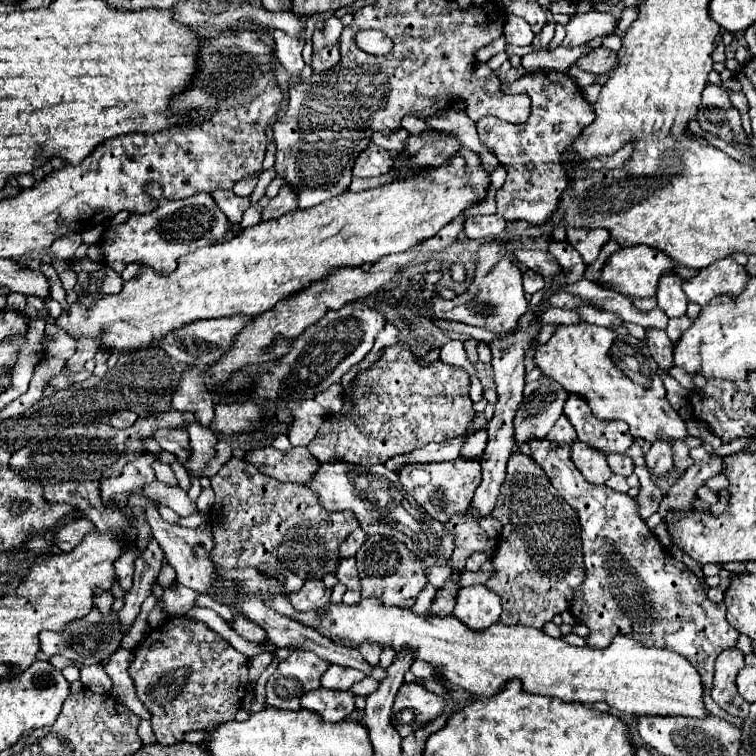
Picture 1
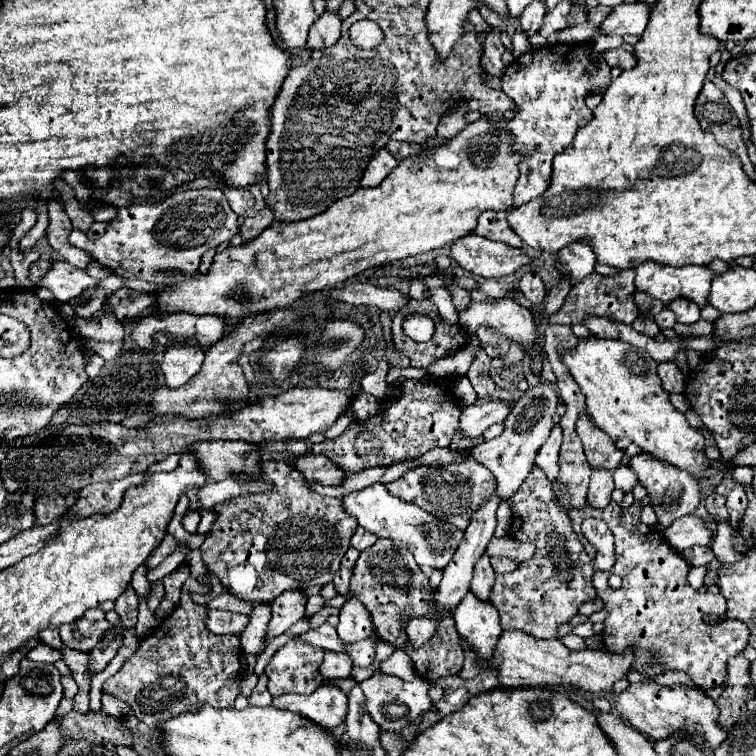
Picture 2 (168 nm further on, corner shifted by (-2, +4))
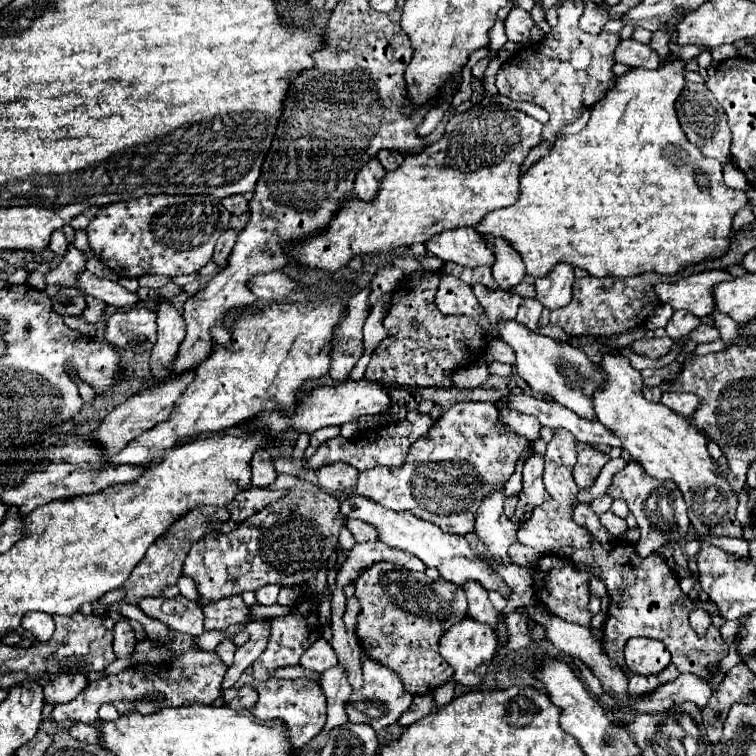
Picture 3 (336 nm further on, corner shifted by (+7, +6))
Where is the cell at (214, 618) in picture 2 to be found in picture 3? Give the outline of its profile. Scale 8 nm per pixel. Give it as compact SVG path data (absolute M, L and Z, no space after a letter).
M175 596L175 598L147 598L139 602L139 608L149 616L171 630L187 636L199 636L203 632L203 612L201 608L193 602L187 600L185 596Z

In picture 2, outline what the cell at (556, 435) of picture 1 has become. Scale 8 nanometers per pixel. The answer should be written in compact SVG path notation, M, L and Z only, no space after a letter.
M556 424L552 428L552 432L550 432L548 442L536 454L536 466L540 466L546 472L548 480L554 480L556 474L558 474L558 462L556 462L556 458L560 454L560 444L562 444L562 428Z

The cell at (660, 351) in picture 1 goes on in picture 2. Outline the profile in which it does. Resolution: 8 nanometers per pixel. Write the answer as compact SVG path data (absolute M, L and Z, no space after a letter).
M674 360L660 362L658 364L658 376L662 380L664 390L668 390L670 394L684 390L684 374L678 370L678 366L676 366Z

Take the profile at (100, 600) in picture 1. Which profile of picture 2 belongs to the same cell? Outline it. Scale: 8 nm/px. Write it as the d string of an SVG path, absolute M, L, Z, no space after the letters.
M90 608L76 622L62 626L60 636L64 638L64 644L68 648L90 652L100 642L100 638L110 630L110 626L112 624L104 618L102 608Z

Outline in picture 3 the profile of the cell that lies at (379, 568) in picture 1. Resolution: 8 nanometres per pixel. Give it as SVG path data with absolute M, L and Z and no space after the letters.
M373 564L371 568L367 568L367 572L359 576L359 580L355 580L355 596L361 602L361 614L357 618L355 630L359 646L371 660L391 668L401 678L409 694L427 694L451 680L451 666L441 660L437 648L439 638L453 624L465 620L467 616L467 598L461 588L455 588L455 584L447 584L447 580L443 578L433 580L425 572L409 572L403 568L395 568L395 564Z

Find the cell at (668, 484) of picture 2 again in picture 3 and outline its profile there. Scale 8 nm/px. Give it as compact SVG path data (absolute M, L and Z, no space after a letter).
M631 460L623 470L619 470L613 476L613 482L605 490L605 494L609 494L611 498L625 500L629 506L629 512L635 516L639 530L641 530L641 538L635 544L635 552L639 556L655 554L663 544L667 544L671 540L679 542L687 536L691 522L687 518L687 506L685 506L685 500L683 500L683 494L679 492L679 488L675 488L675 484L671 484L671 482L651 478L643 470L643 466L639 466L637 462Z

